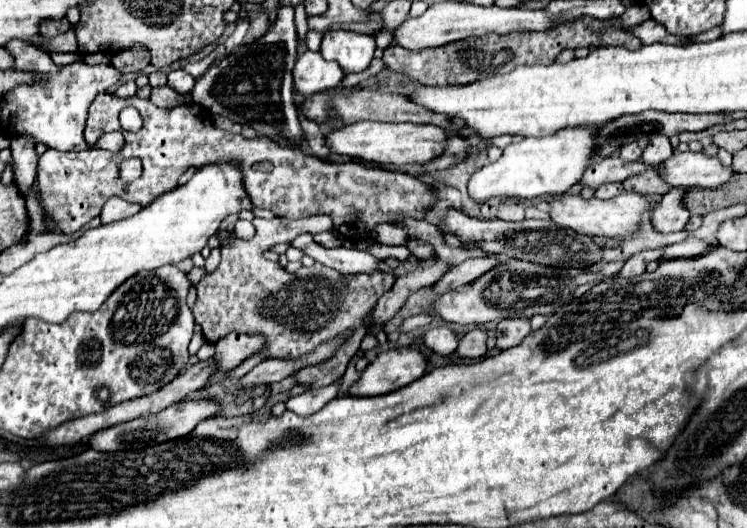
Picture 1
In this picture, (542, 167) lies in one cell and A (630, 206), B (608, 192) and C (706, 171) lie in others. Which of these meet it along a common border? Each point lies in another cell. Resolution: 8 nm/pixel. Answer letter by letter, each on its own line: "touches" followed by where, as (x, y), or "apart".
A: touches (555, 195)
B: apart
C: apart

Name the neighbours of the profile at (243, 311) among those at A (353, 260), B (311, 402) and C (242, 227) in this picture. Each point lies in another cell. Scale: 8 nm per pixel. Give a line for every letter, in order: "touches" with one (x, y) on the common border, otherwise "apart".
A: touches (344, 272)
B: touches (325, 385)
C: touches (250, 238)

